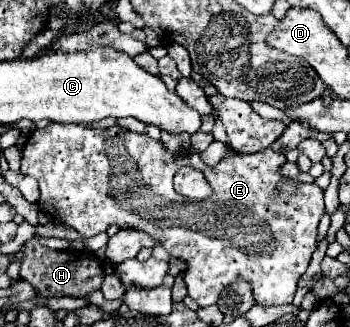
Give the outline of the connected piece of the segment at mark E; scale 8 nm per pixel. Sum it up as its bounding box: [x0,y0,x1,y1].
[20,123,324,307]

